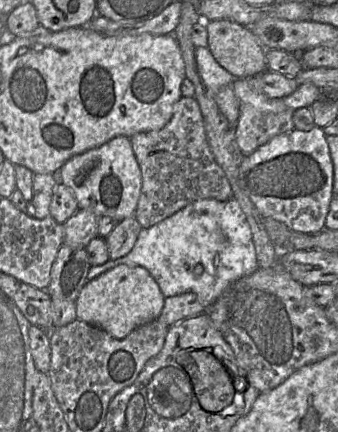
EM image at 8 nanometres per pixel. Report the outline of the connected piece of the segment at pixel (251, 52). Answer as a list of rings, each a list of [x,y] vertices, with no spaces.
[[[230,20],[206,22],[208,48],[217,62],[236,78],[268,70],[266,51],[250,27]]]

